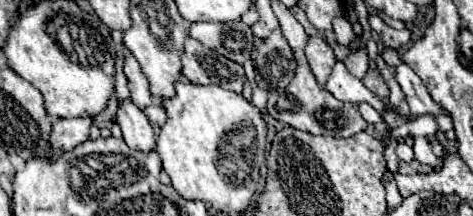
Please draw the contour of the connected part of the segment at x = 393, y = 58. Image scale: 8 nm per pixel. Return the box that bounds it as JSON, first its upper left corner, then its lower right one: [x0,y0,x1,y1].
[381,45,403,67]

